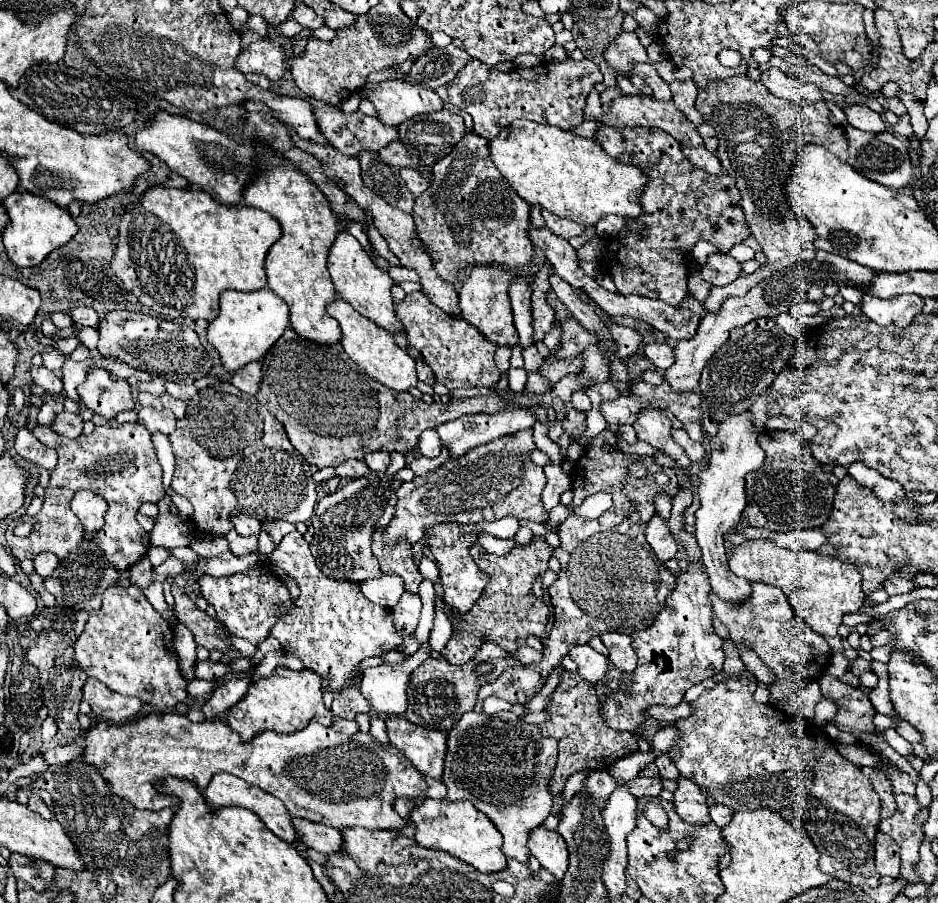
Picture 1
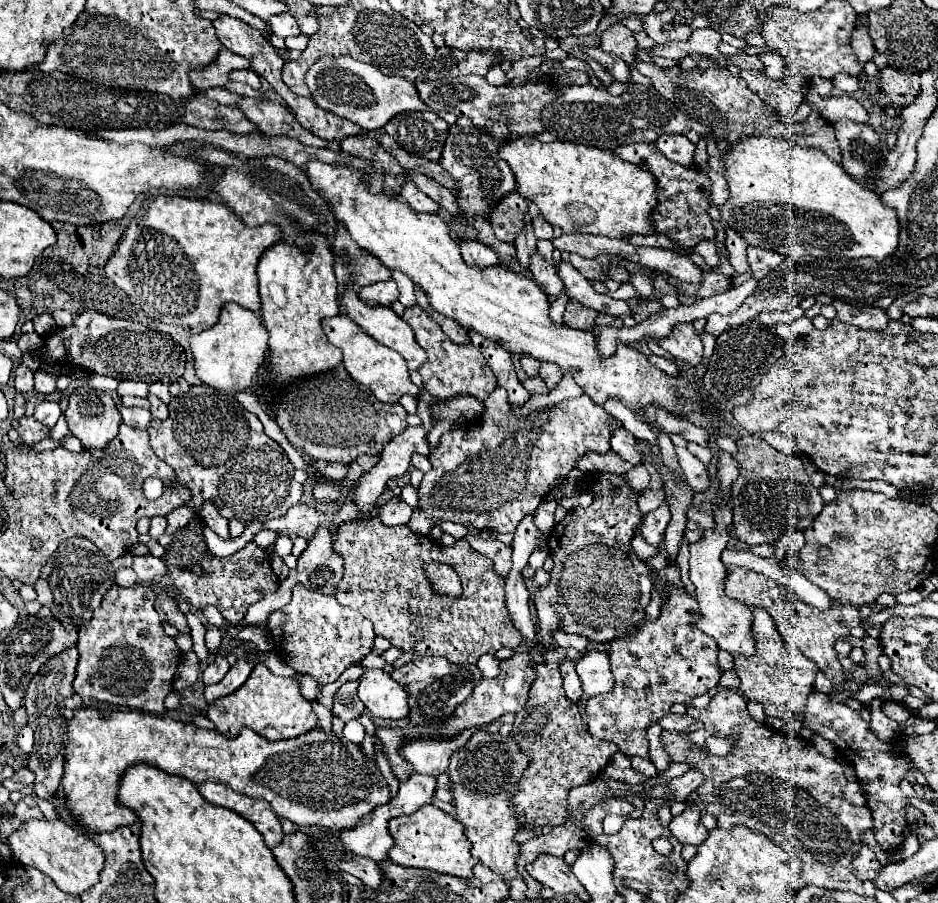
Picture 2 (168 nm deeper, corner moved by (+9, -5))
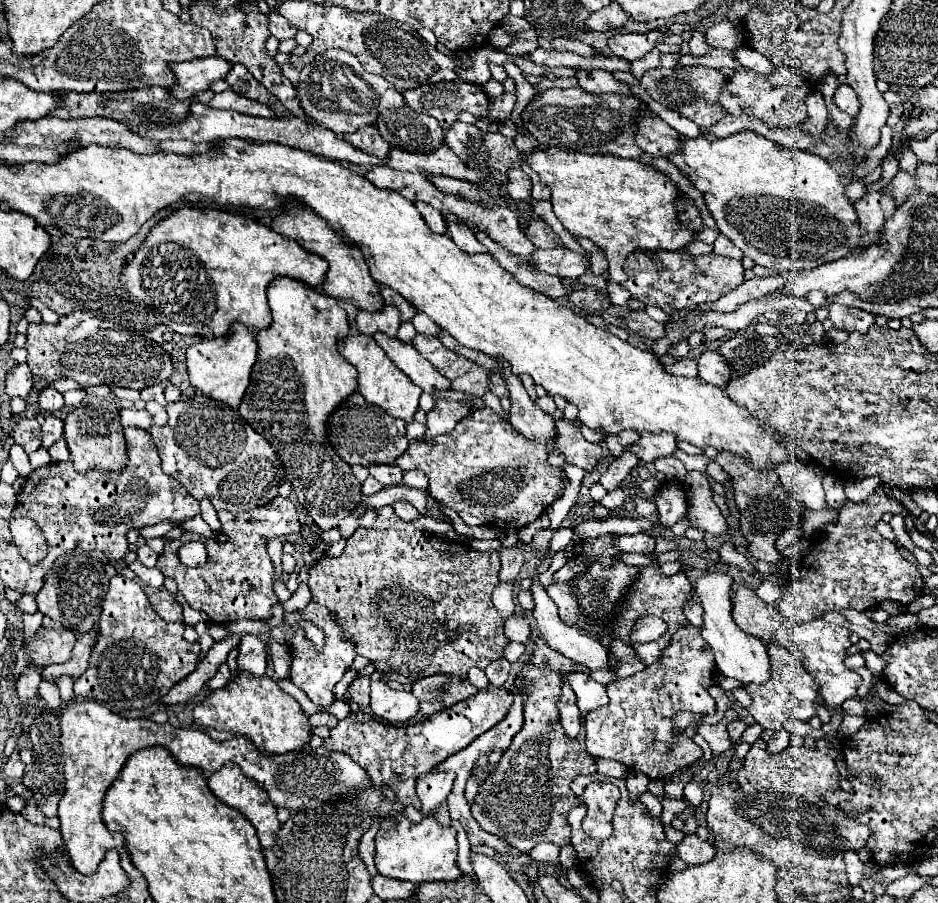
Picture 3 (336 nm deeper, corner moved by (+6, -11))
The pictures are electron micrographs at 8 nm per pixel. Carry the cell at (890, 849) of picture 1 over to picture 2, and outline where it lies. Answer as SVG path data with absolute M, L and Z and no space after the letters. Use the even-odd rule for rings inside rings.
M862 846L862 850L858 852L858 858L854 860L854 874L860 880L874 880L878 878L880 870L882 870L882 864L876 860L876 854L868 846Z

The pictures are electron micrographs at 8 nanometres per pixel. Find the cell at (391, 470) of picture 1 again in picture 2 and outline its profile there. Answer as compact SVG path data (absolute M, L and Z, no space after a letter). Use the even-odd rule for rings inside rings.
M380 516L370 520L352 520L340 526L336 534L336 552L344 558L344 578L336 586L336 598L342 606L348 606L368 620L372 620L376 636L384 636L392 646L404 648L404 652L414 650L416 656L442 656L452 664L476 664L480 656L494 654L500 648L516 648L522 644L524 636L514 626L510 612L504 602L504 578L496 574L490 558L478 554L466 540L456 540L454 546L442 546L428 536L412 534L408 526L386 526ZM422 562L450 562L458 572L464 594L462 598L440 598L430 590L430 582L422 574Z

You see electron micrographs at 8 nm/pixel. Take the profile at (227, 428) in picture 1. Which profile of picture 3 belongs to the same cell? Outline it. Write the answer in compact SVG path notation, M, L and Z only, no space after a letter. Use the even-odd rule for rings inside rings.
M195 394L187 400L179 400L167 406L169 422L165 426L151 426L149 434L153 436L159 458L163 462L165 474L179 480L179 484L197 500L209 498L215 506L215 510L229 510L229 512L249 512L253 508L259 508L261 504L267 504L273 496L277 496L277 488L281 482L285 482L285 472L281 472L281 462L277 460L277 454L273 448L269 448L267 440L261 440L241 416L237 416L237 410L229 408L227 404L217 404L215 400L209 400L203 394Z

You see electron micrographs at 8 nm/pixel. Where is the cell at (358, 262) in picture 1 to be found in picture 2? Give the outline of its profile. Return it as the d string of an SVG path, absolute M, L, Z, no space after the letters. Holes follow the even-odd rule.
M348 284L348 288L342 292L340 304L342 304L342 310L346 312L346 316L348 316L352 322L356 322L366 334L374 336L374 338L376 338L378 342L382 342L384 346L388 346L388 348L400 352L400 354L404 356L404 360L408 362L408 368L410 368L410 370L416 370L420 364L426 362L426 354L424 354L424 350L416 344L414 334L412 334L412 328L410 328L398 314L394 314L392 308L382 306L382 304L370 306L368 302L364 302L364 300L360 298L358 290L354 290L352 284Z

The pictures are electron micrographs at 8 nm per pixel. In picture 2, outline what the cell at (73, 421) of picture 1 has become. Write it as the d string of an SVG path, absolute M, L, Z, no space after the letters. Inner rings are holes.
M24 416L22 420L18 420L16 430L18 430L22 442L24 442L24 444L30 444L30 446L38 444L38 442L44 440L44 438L50 438L50 428L46 428L46 426L40 424L38 420L26 418L26 416Z

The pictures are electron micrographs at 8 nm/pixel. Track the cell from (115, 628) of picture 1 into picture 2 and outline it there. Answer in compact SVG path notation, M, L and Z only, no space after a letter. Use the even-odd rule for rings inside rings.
M114 584L102 600L102 606L94 610L92 620L84 622L80 626L80 636L78 636L78 668L76 668L76 680L74 680L74 692L82 698L92 698L106 702L116 708L130 708L130 710L140 710L140 712L154 712L154 714L164 714L164 698L172 692L172 678L176 674L178 662L180 662L180 650L174 644L174 638L170 638L162 624L160 616L154 608L156 602L156 592L148 586L136 584L134 588L122 588Z

